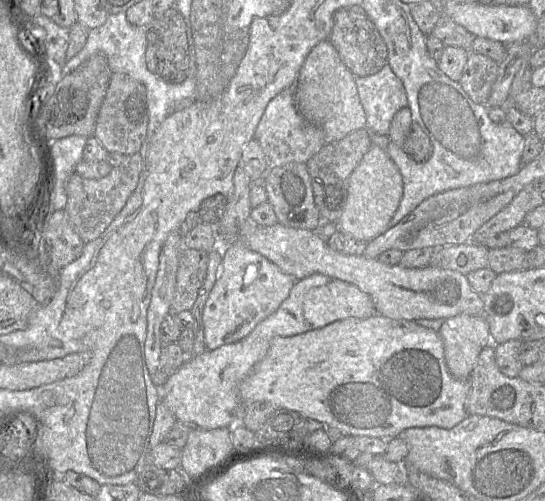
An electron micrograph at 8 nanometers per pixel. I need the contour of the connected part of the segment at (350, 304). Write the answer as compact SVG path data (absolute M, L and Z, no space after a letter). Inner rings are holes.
M317 273L297 280L279 308L258 323L248 336L188 358L164 385L157 386L161 388L161 400L178 422L204 429L228 427L231 431L233 426L243 425L240 384L267 354L275 337L295 336L338 320L365 319L376 314L370 296L355 285Z

